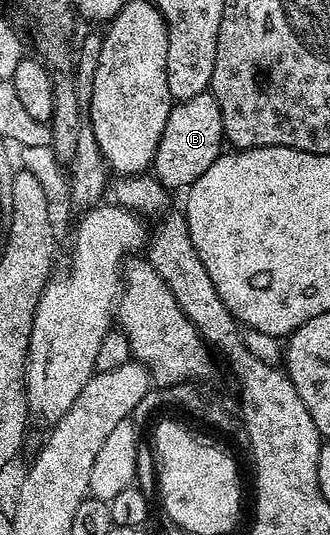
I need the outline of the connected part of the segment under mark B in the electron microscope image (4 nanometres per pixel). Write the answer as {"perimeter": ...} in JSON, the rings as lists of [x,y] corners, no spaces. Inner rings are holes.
{"perimeter":[[[211,92],[188,98],[186,102],[170,105],[167,124],[163,136],[159,136],[159,146],[153,157],[151,173],[170,192],[184,191],[193,185],[223,152],[226,145],[223,132],[223,112]]]}

